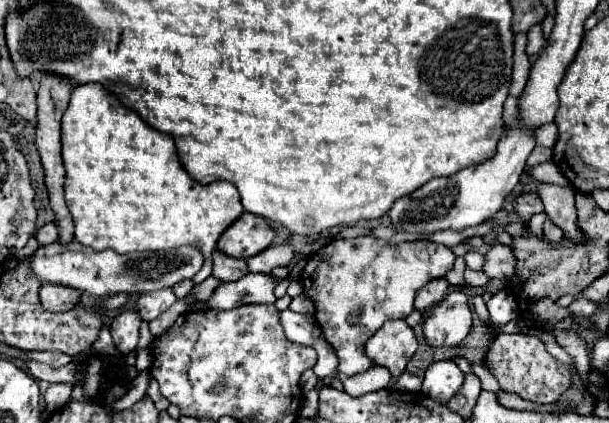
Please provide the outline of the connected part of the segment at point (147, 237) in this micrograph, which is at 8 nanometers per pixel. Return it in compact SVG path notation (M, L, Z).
M83 84L83 86L77 86L73 88L73 94L71 94L71 102L61 118L61 158L63 158L63 166L65 166L65 202L67 202L67 208L71 210L71 216L73 216L73 222L75 222L75 240L81 242L83 246L89 246L93 250L105 250L105 248L111 248L119 254L127 254L127 252L153 252L153 250L171 250L171 248L179 248L179 246L195 246L199 248L203 254L205 254L205 264L203 268L197 272L197 278L193 278L194 284L203 282L207 276L211 276L211 252L215 250L215 244L219 240L219 236L223 234L223 230L233 224L245 210L243 206L239 204L239 192L237 188L231 184L231 182L213 182L213 184L207 184L207 186L201 186L201 184L193 184L191 178L187 176L187 172L183 170L183 166L179 164L179 158L175 154L175 142L171 136L167 134L159 134L155 132L151 126L147 126L137 112L131 112L129 108L123 108L123 104L113 96L109 94L105 88L99 88L99 84Z

